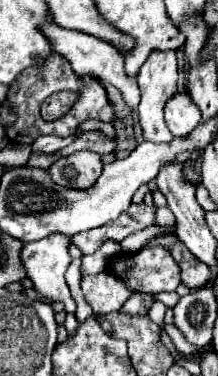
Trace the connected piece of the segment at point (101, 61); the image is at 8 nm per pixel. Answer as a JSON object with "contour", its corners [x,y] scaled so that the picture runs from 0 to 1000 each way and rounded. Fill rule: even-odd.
{"contour":[[[225,43],[225,64],[197,69],[197,90],[243,106],[243,133],[280,149],[298,149],[317,165],[326,165],[326,181],[344,197],[362,202],[427,202],[427,207],[454,207],[463,218],[491,218],[491,223],[518,223],[528,234],[555,239],[573,271],[592,277],[592,287],[628,287],[628,271],[638,271],[638,234],[628,234],[628,218],[610,202],[573,197],[564,186],[564,149],[518,133],[518,122],[500,112],[472,112],[463,101],[436,101],[436,96],[408,96],[408,90],[381,90],[381,85],[353,85],[353,80],[298,80],[280,69],[261,69],[243,59],[243,48]]]}

